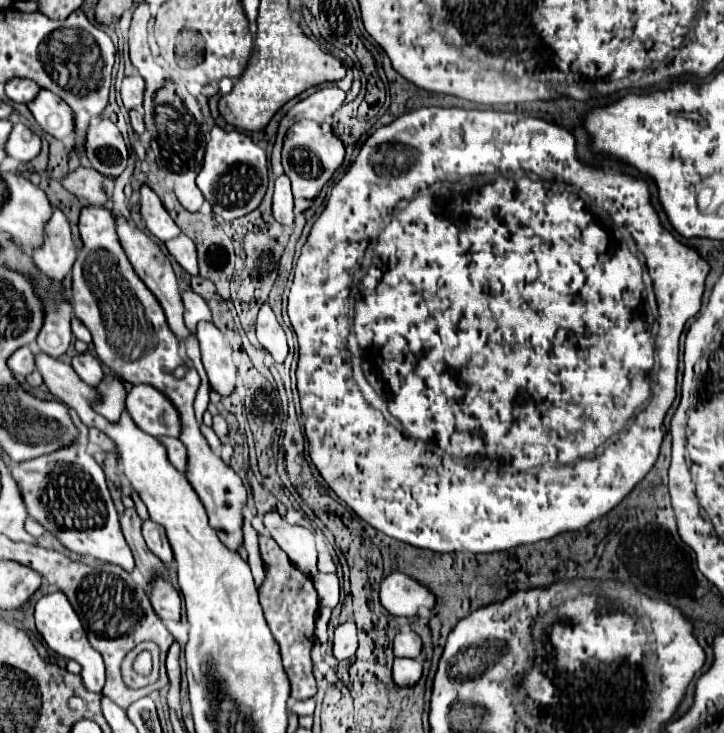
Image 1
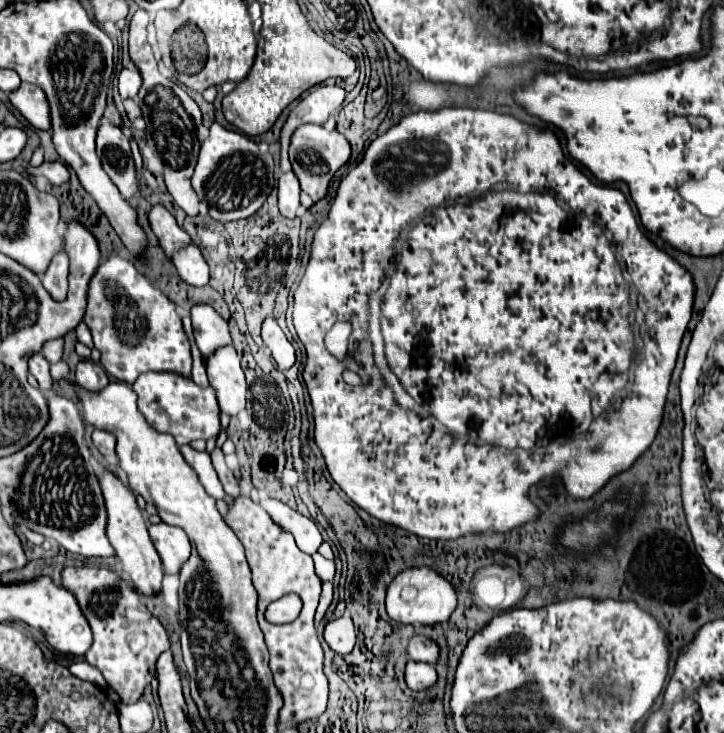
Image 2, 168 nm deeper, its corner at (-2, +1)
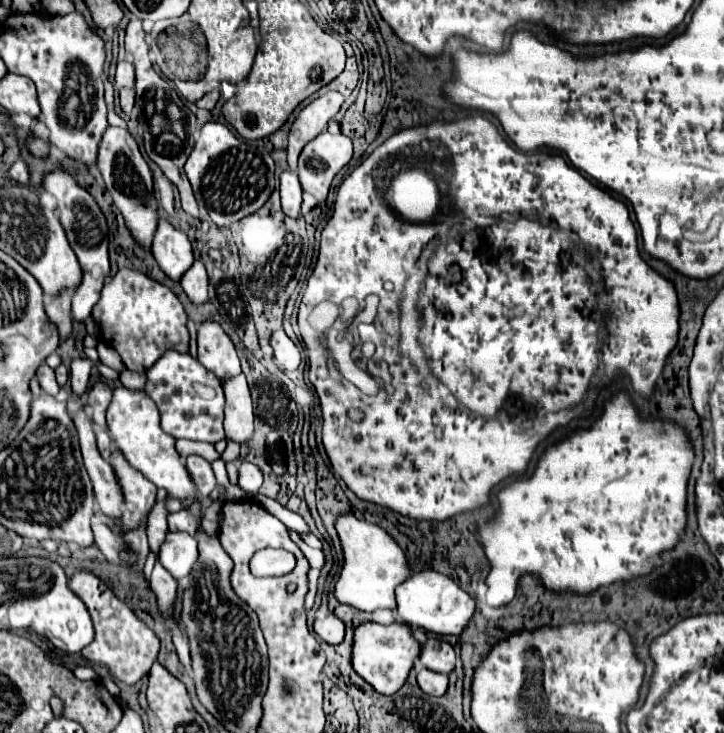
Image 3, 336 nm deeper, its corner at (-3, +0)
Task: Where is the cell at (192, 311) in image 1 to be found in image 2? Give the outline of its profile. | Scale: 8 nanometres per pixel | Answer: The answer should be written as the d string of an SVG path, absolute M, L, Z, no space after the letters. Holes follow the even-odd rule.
M210 306L192 308L192 326L194 326L196 344L204 358L212 356L222 346L232 344L226 320Z

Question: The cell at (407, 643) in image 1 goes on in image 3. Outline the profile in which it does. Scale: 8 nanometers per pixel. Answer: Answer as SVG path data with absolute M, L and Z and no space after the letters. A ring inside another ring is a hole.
M429 637L423 645L421 645L421 655L419 661L423 667L437 671L437 673L451 673L455 667L455 651L449 643L439 641Z

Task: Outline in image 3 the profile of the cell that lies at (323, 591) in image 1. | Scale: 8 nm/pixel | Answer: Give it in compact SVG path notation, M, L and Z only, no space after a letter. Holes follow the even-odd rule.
M297 543L299 547L301 547L301 551L305 553L305 557L309 559L309 563L311 563L311 567L313 569L323 569L323 565L325 565L325 555L323 555L323 551L319 551L319 549L311 549L309 545L305 545L305 543Z

